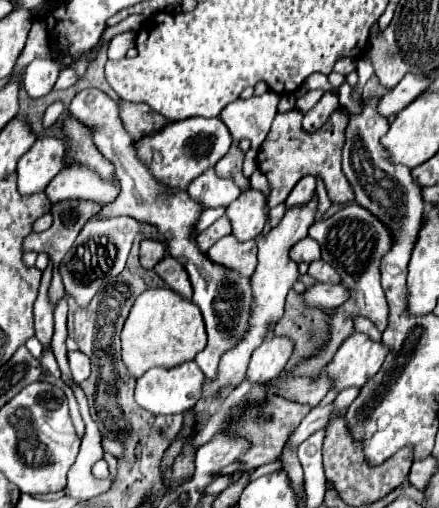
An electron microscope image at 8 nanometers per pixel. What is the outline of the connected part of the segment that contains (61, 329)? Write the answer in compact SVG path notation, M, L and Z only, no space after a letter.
M63 298L55 306L55 334L53 334L53 350L55 358L61 368L61 378L65 382L71 380L69 364L67 364L67 348L65 348L65 338L67 338L67 298Z

